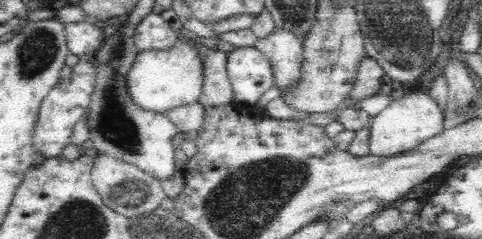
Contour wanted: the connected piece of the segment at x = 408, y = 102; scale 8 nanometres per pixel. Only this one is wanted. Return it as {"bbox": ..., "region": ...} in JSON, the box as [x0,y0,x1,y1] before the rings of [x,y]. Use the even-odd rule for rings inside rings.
{"bbox":[368,88,444,158],"region":[[[413,88],[401,91],[395,94],[389,105],[385,105],[376,116],[371,117],[368,126],[368,154],[379,158],[395,156],[415,148],[444,129],[443,111],[427,93]]]}

